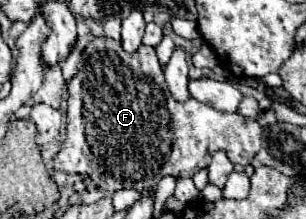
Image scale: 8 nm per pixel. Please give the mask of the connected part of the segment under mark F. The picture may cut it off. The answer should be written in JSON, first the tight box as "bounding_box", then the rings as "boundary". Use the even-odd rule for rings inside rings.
{"bounding_box":[55,36,263,192],"boundary":[[[165,36],[155,50],[141,46],[137,54],[127,54],[121,42],[111,38],[97,38],[85,48],[83,70],[71,78],[71,86],[67,82],[67,138],[55,156],[57,170],[87,174],[93,184],[113,192],[119,188],[147,190],[157,186],[167,174],[193,178],[197,170],[209,166],[217,150],[225,150],[233,164],[251,164],[261,148],[263,128],[255,120],[243,120],[239,114],[215,112],[215,108],[195,98],[189,98],[185,104],[173,100],[161,64],[167,64],[175,44]],[[167,112],[171,148],[167,148]]]}

